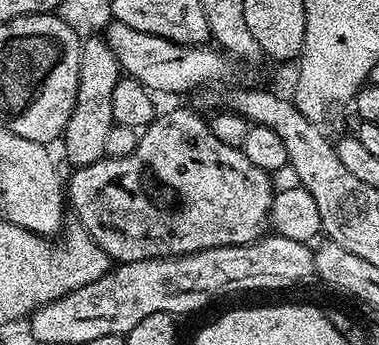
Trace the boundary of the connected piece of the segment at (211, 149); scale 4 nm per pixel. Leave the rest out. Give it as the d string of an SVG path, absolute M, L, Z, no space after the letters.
M171 109L168 113L160 112L155 120L139 133L137 147L124 157L104 157L92 165L81 165L69 177L69 205L75 208L78 224L81 225L92 239L101 246L115 263L124 261L140 261L154 257L180 257L197 251L205 251L209 247L229 247L253 243L264 236L269 229L271 215L271 198L273 196L272 174L267 173L257 163L249 163L245 159L242 148L234 149L229 143L221 143L217 135L213 135L208 118L198 117L191 109Z

